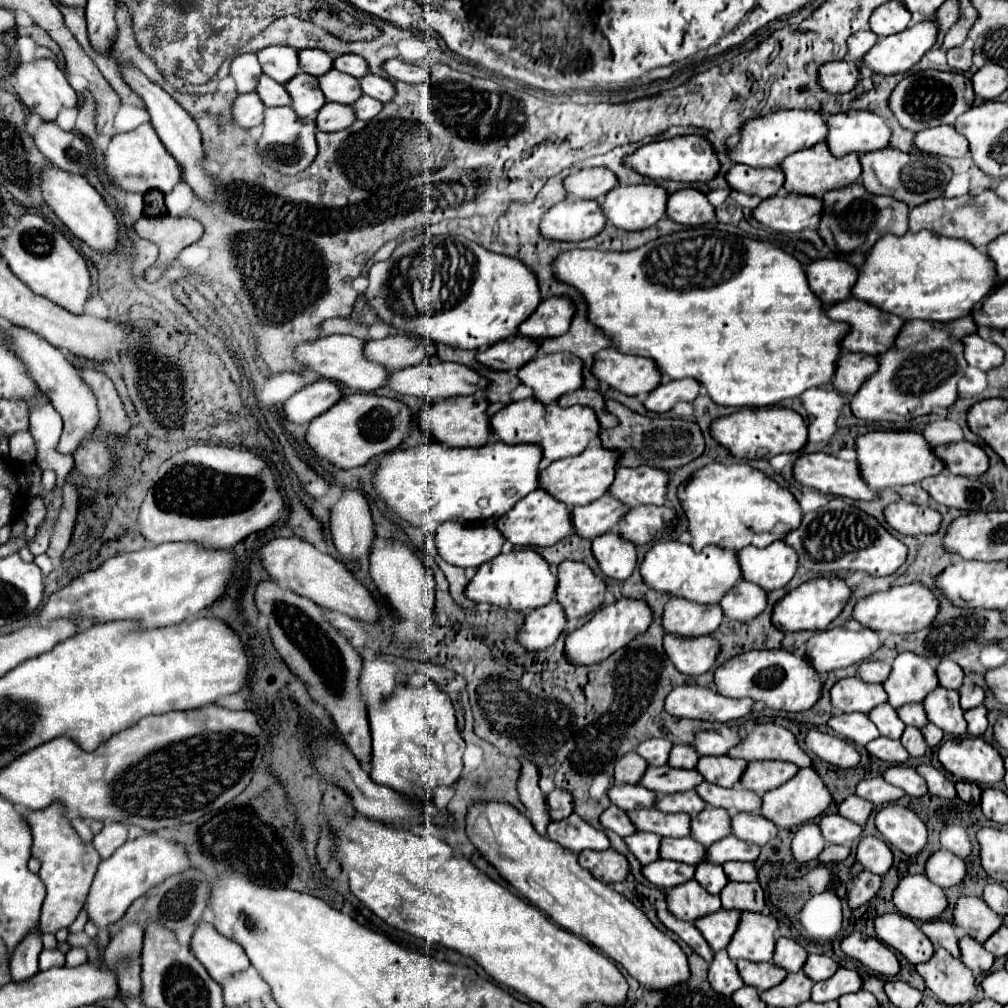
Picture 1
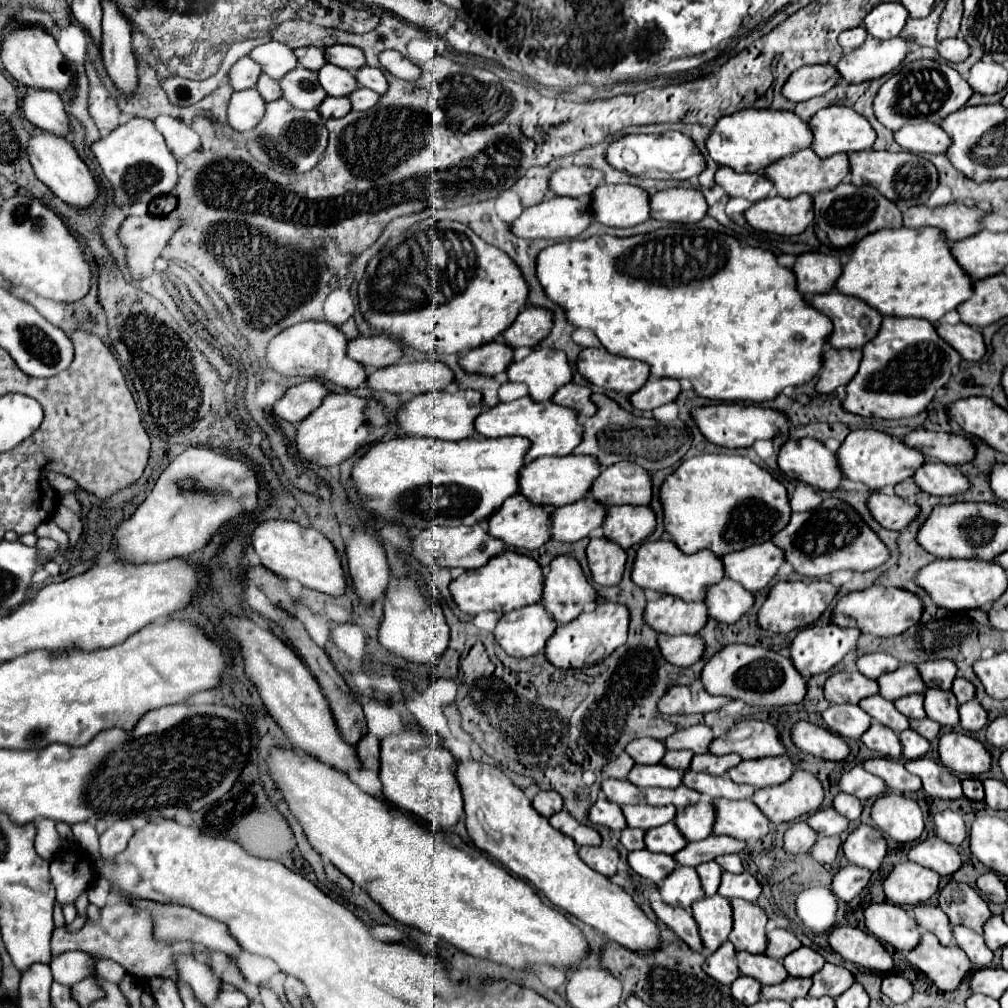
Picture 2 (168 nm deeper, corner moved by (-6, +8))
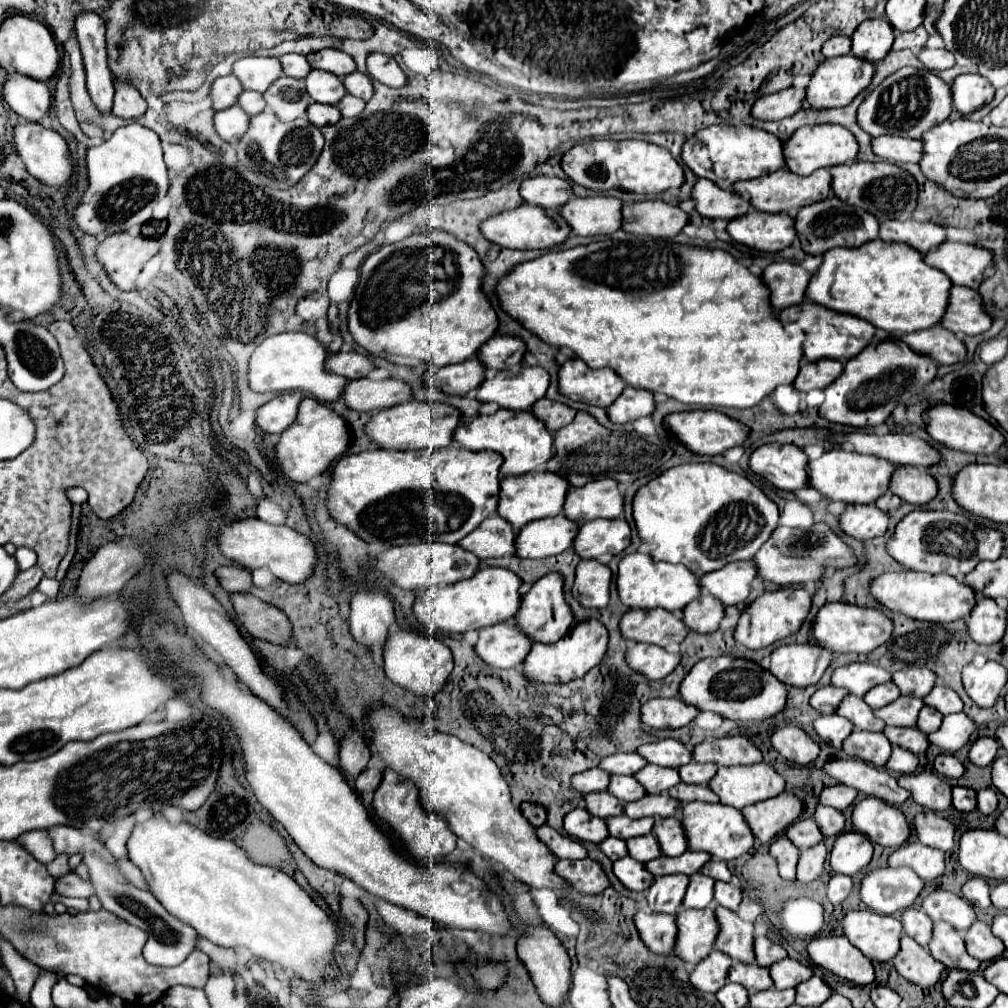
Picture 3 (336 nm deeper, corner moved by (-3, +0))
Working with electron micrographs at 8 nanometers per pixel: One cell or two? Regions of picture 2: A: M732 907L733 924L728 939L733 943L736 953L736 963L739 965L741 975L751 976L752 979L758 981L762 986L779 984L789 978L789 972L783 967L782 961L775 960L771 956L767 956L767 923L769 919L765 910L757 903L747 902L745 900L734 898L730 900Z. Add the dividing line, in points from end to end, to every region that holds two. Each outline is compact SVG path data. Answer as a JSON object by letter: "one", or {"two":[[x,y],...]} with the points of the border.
{"A":{"two":[[738,951],[752,953],[765,953]]}}

